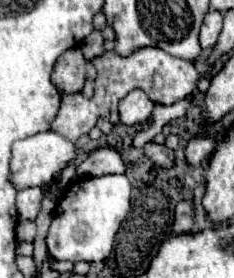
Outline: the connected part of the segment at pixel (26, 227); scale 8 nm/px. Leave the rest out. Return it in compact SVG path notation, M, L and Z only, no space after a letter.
M20 220L16 228L18 242L34 242L36 238L36 224L32 220Z

